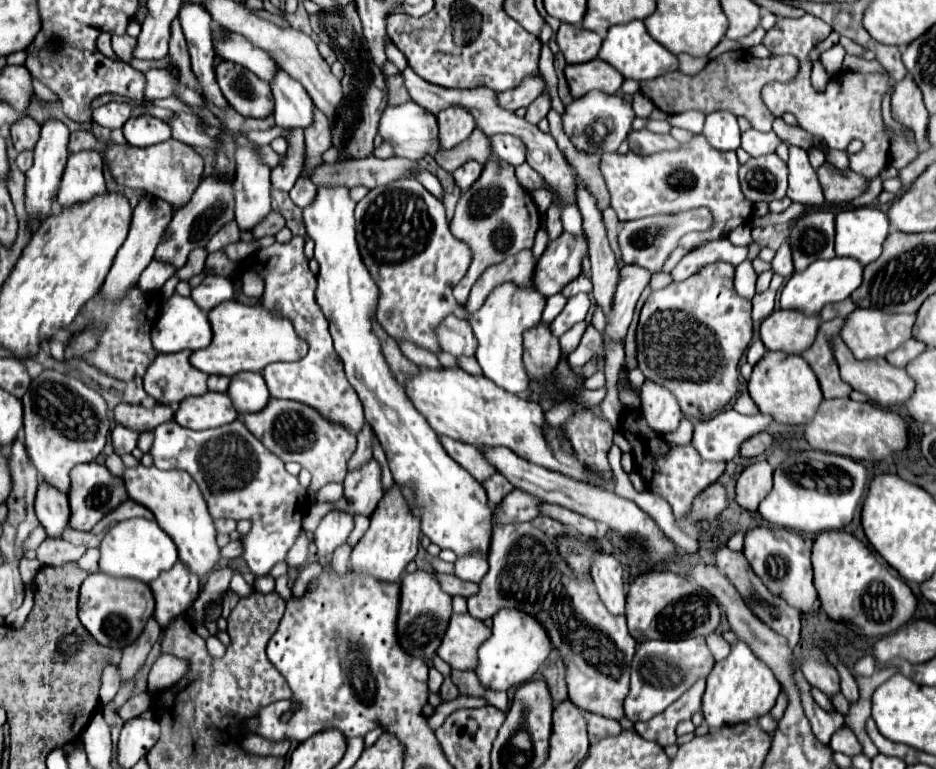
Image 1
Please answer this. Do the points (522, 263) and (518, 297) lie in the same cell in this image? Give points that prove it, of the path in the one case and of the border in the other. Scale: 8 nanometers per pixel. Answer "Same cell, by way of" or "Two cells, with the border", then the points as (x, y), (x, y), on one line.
Two cells, with the border (469, 315), (475, 314), (488, 299), (489, 293), (492, 293), (498, 286), (512, 283), (513, 285), (525, 288), (531, 285)

